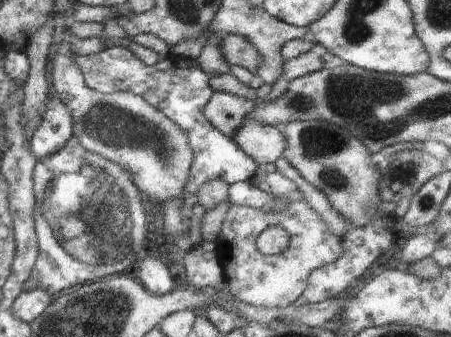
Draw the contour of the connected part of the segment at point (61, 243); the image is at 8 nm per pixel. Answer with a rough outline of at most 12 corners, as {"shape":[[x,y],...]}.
{"shape":[[73,135],[37,160],[24,292],[134,272],[153,219]]}

